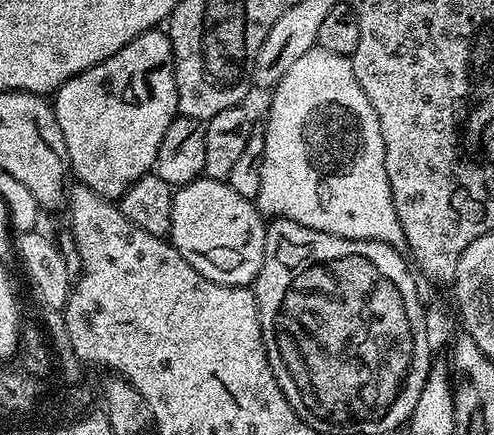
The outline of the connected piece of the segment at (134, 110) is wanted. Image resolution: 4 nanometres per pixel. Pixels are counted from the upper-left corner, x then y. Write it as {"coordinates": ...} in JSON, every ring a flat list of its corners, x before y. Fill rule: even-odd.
{"coordinates":[[162,30,140,34,128,42,124,50,112,54,112,58,61,84,53,93,52,105,66,143,66,158,73,179,88,186,102,199,117,201,141,176,149,176,155,171,160,142,164,142,168,126,172,126,174,117,179,115,174,51,169,35]]}

